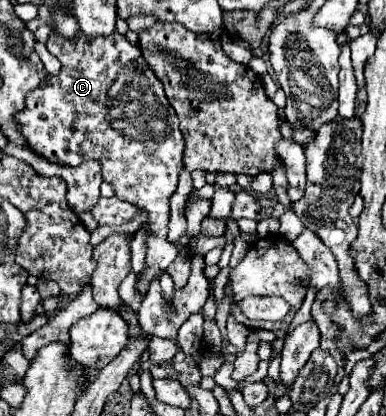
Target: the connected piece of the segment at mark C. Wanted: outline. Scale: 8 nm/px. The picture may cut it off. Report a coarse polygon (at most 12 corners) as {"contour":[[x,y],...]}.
{"contour":[[51,33],[61,75],[17,113],[55,163],[101,161],[147,211],[151,279],[179,255],[179,119],[127,37]]}

